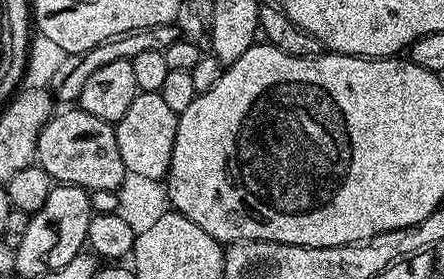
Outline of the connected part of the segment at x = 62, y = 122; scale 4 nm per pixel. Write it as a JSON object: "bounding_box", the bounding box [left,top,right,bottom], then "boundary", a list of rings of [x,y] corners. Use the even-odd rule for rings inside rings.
{"bounding_box":[36,108,126,192],"boundary":[[[79,108],[53,115],[42,127],[36,148],[39,167],[55,183],[76,185],[87,192],[117,191],[125,180],[126,167],[120,156],[113,125]]]}

